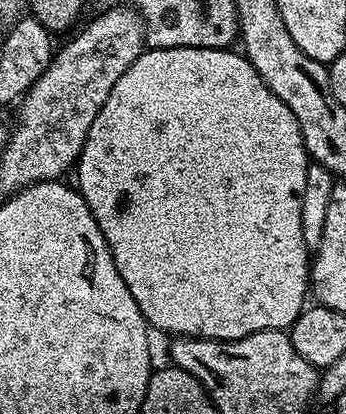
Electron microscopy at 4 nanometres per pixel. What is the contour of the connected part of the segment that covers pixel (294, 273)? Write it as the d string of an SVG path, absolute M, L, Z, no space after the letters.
M173 47L172 49L147 49L113 83L109 99L97 111L93 127L83 144L77 162L79 182L77 188L85 199L97 227L107 240L113 263L129 287L129 295L137 299L137 307L152 330L160 329L175 337L204 337L210 341L236 341L245 335L253 335L266 329L290 330L305 308L303 300L309 297L309 278L312 258L301 235L301 195L305 191L305 175L309 158L303 146L303 136L293 111L285 107L269 87L257 75L242 52L226 49L194 49Z

